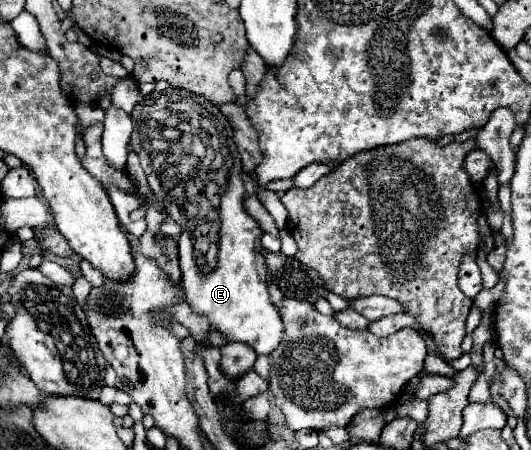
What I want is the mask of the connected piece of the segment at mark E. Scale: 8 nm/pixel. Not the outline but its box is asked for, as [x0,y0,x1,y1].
[131,87,283,355]

